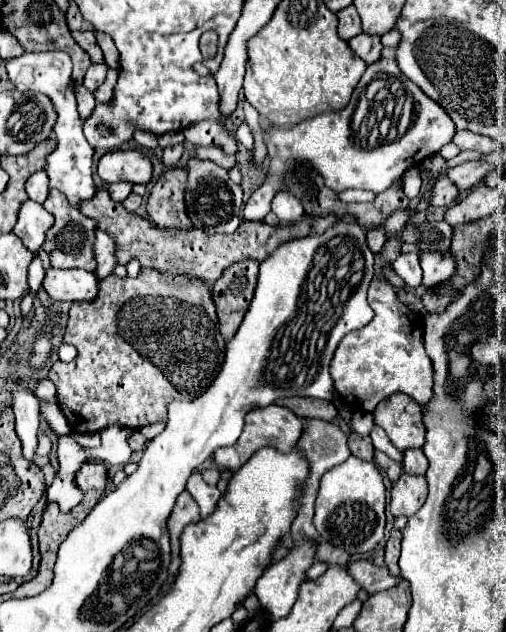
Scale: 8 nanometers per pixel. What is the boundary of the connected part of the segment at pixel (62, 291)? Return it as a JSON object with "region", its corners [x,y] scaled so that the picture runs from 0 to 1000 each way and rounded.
{"region":[[[95,422],[83,454],[107,476],[182,476],[194,467],[190,435],[158,426]]]}

